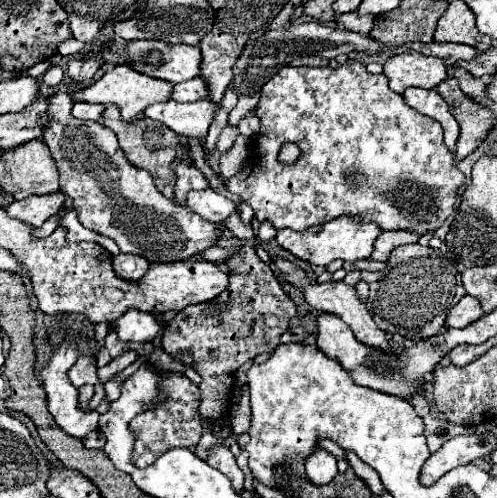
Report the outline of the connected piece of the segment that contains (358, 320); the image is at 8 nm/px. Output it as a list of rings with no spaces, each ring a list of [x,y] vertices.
[[[274,257],[274,263],[280,267],[282,277],[284,277],[288,283],[292,283],[292,285],[304,289],[306,301],[308,301],[314,309],[324,311],[324,313],[334,313],[334,315],[338,315],[338,317],[340,317],[340,319],[352,329],[354,337],[356,337],[360,343],[364,343],[364,345],[368,345],[368,347],[374,347],[374,349],[380,349],[380,351],[388,351],[388,353],[392,351],[392,347],[390,347],[390,343],[388,343],[384,331],[376,327],[372,315],[370,315],[368,309],[366,309],[366,303],[362,303],[362,301],[358,299],[354,287],[350,287],[350,285],[346,285],[346,283],[342,283],[342,281],[338,281],[338,283],[328,281],[328,283],[322,283],[322,285],[318,285],[318,283],[310,283],[310,281],[306,279],[306,273],[304,273],[302,269],[298,269],[296,265],[292,265],[290,261]]]

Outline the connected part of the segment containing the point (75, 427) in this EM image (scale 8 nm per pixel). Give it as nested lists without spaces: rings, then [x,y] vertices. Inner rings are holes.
[[[60,343],[56,347],[52,347],[52,355],[48,359],[48,363],[40,369],[40,377],[42,377],[42,385],[46,391],[46,399],[48,399],[48,409],[54,417],[54,421],[72,437],[86,437],[90,431],[98,429],[98,411],[82,411],[78,409],[78,391],[72,387],[72,383],[68,383],[68,369],[72,367],[72,363],[78,357],[78,349],[76,343]]]

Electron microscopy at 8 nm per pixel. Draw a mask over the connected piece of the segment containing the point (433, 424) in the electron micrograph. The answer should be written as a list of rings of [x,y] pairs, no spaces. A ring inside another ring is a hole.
[[[428,413],[424,417],[424,435],[428,439],[428,447],[432,453],[436,453],[448,439],[456,435],[476,435],[474,427],[462,427],[462,425],[452,425],[446,419],[438,417],[436,413]]]

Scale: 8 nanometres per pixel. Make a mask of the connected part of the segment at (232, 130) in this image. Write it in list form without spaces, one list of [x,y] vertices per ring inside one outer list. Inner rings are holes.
[[[224,127],[224,131],[220,133],[220,137],[218,137],[218,141],[216,141],[216,149],[220,151],[220,153],[226,153],[232,145],[234,145],[234,141],[236,141],[236,137],[240,135],[240,131],[238,131],[238,127]]]

